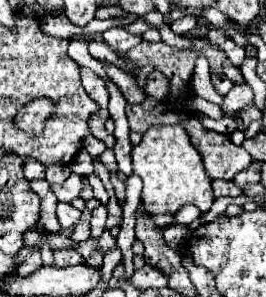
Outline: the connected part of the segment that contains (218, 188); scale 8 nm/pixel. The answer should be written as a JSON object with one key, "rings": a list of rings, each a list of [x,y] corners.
{"rings":[[[214,180],[212,188],[214,188],[216,198],[220,198],[220,196],[240,196],[242,194],[242,190],[232,180]]]}

